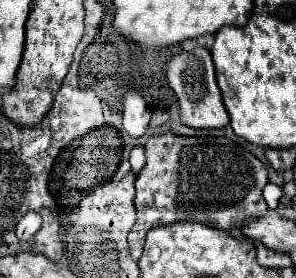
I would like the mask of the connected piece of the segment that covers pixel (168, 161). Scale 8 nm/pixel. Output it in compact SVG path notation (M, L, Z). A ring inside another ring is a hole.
M172 131L150 135L146 139L146 165L136 179L136 223L128 233L128 245L134 261L140 259L144 237L152 227L170 225L176 221L198 221L228 233L240 233L250 217L260 217L268 211L268 205L262 201L262 187L266 183L268 173L262 161L258 161L250 151L236 143L202 143L198 137L182 137Z

